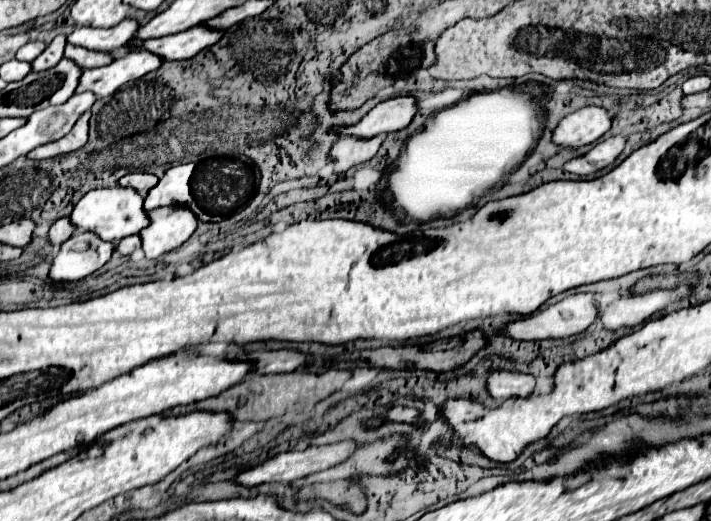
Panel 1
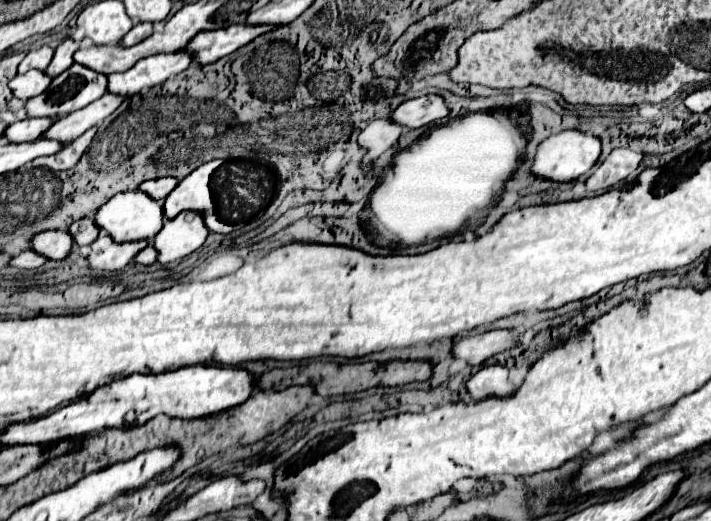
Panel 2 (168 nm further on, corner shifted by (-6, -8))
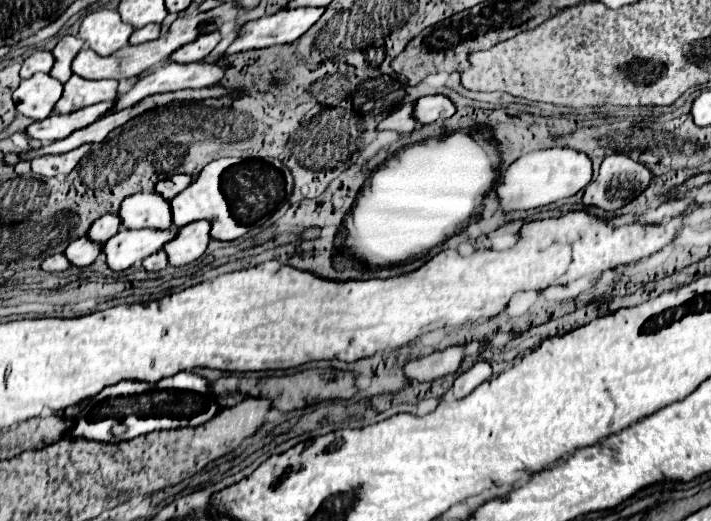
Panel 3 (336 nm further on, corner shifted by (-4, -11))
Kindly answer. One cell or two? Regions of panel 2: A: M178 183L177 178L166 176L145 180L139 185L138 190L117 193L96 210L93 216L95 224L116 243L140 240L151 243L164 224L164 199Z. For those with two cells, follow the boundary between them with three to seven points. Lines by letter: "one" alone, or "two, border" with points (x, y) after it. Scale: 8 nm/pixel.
A: two, border (138, 190), (145, 191), (155, 199), (163, 200)

